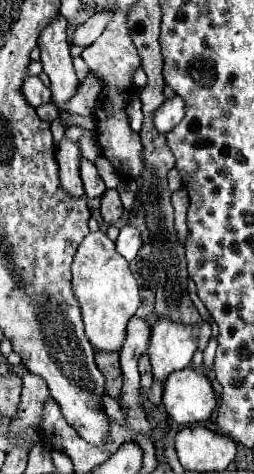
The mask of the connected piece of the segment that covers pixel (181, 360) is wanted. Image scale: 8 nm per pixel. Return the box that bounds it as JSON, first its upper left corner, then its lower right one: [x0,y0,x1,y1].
[148,318,198,384]

